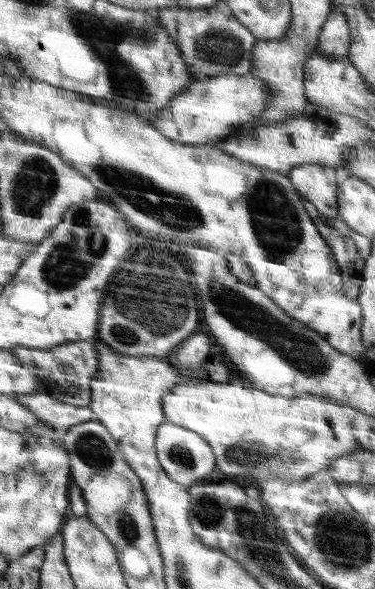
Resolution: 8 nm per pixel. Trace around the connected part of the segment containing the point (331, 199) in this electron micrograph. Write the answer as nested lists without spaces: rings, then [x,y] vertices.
[[[302,164],[289,172],[288,177],[298,194],[312,203],[324,218],[339,215],[336,170],[322,164]]]

